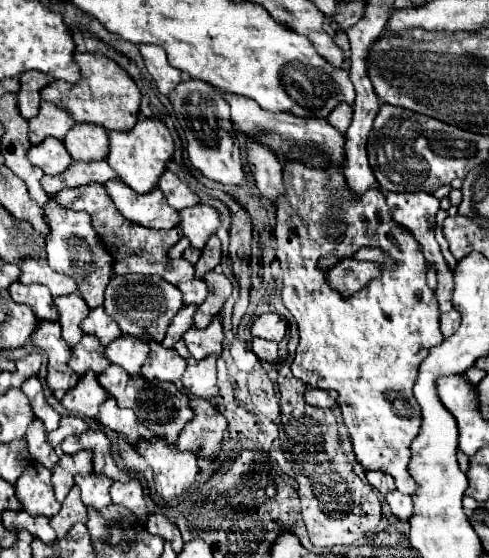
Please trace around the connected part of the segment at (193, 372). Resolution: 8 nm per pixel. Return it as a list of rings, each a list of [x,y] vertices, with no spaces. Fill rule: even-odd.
[[[179,341],[175,345],[175,349],[179,351],[179,355],[183,355],[187,359],[187,369],[181,377],[183,389],[187,389],[189,395],[195,395],[195,397],[203,397],[203,399],[215,397],[219,393],[217,391],[217,369],[215,369],[217,357],[209,355],[199,361],[199,359],[191,357],[191,353],[183,345],[183,341]]]

